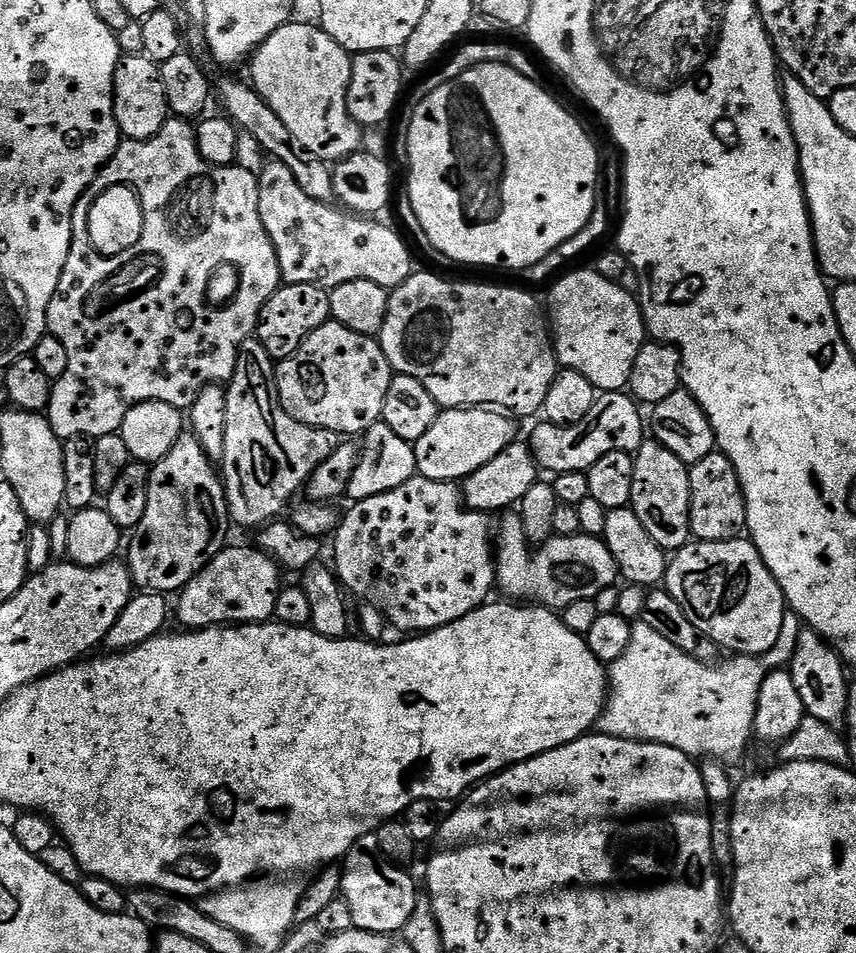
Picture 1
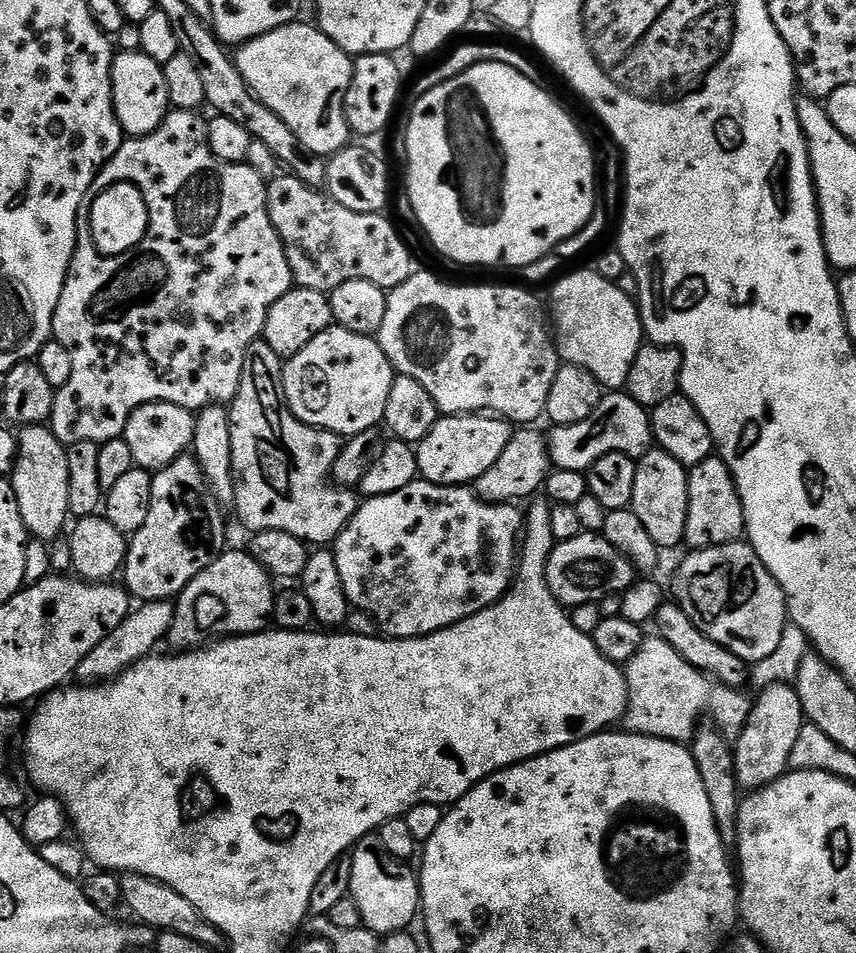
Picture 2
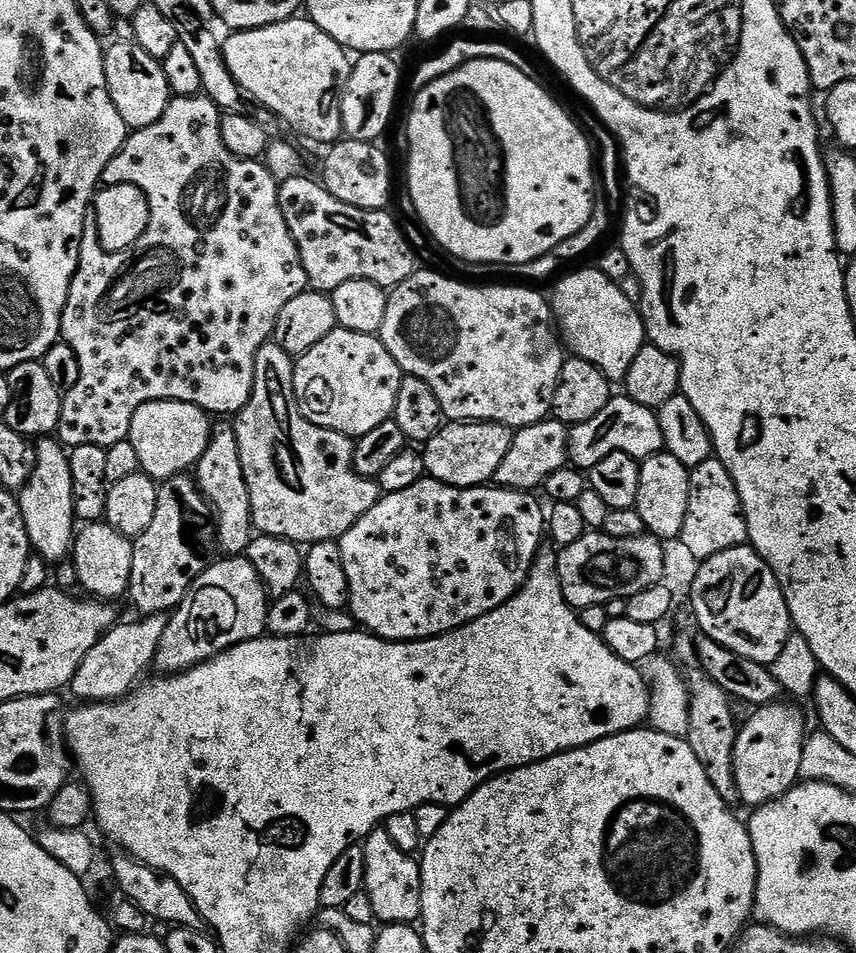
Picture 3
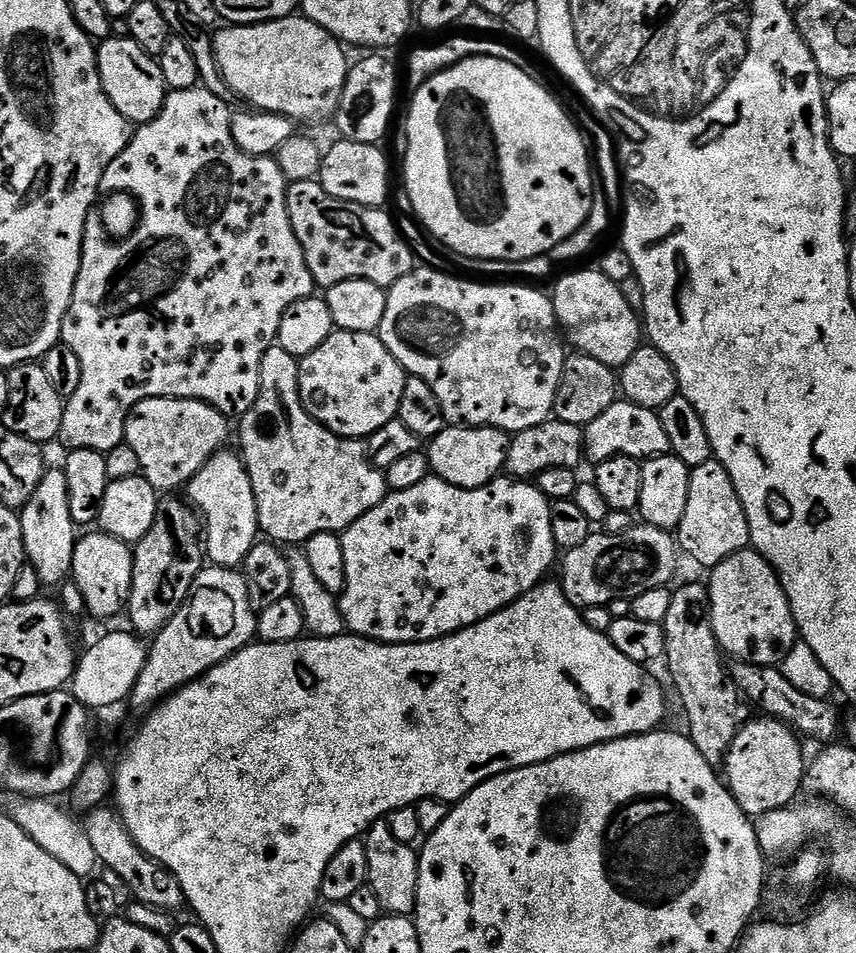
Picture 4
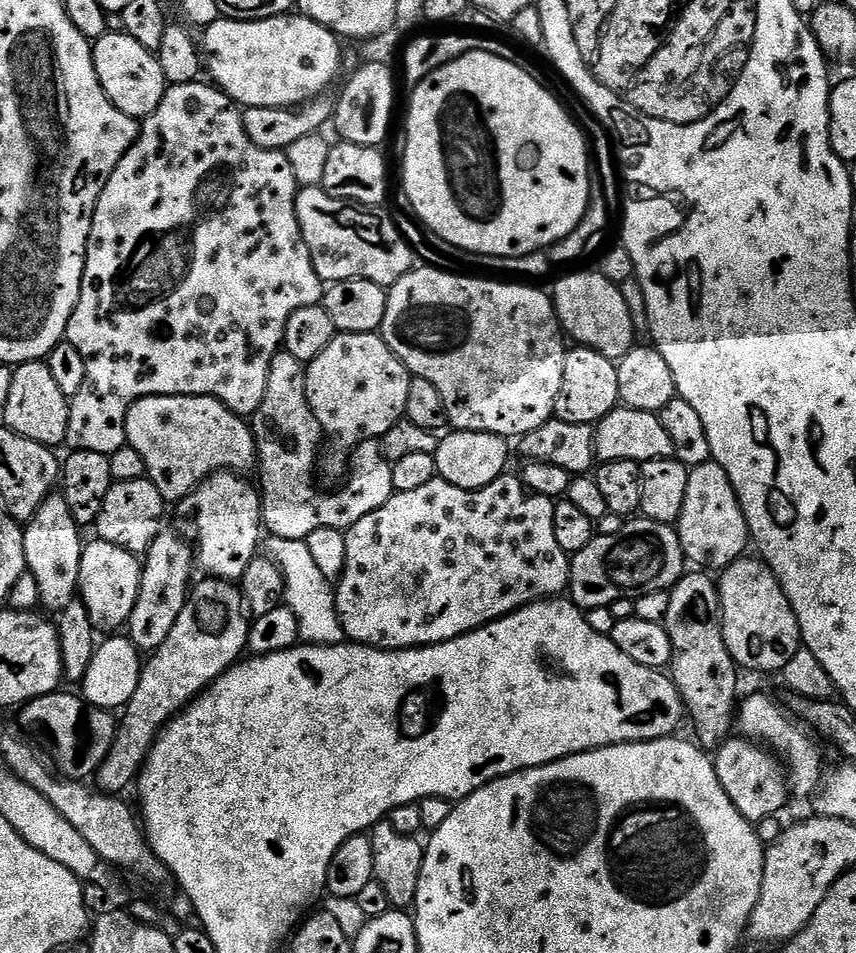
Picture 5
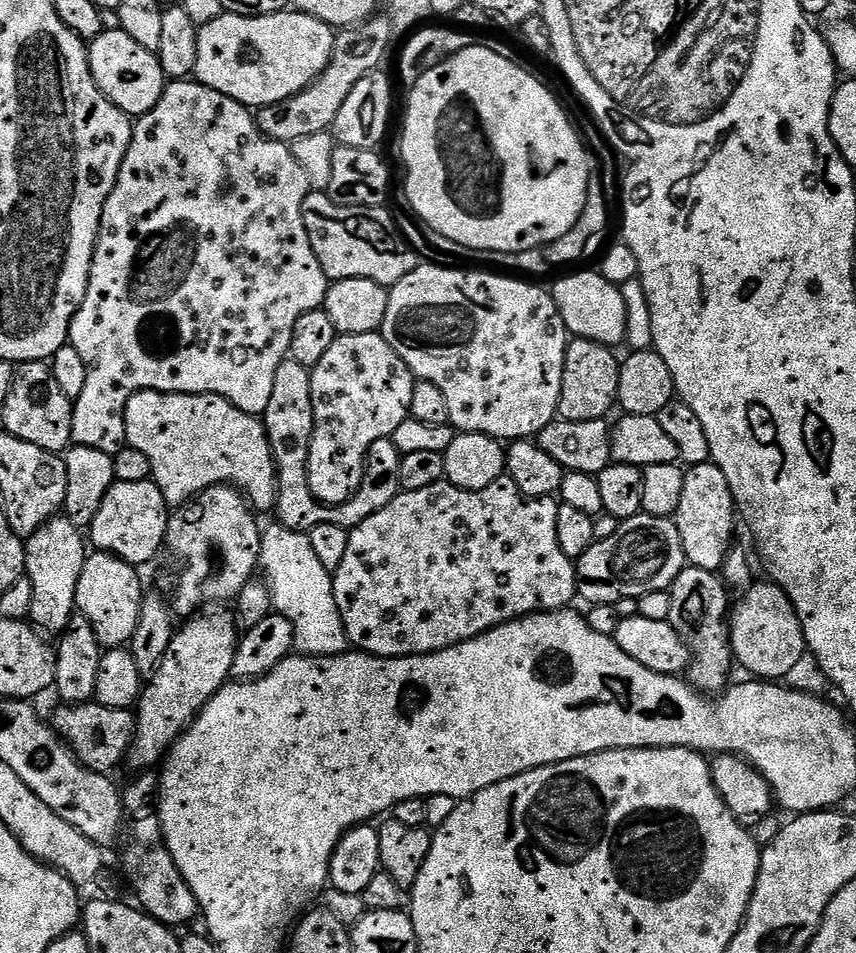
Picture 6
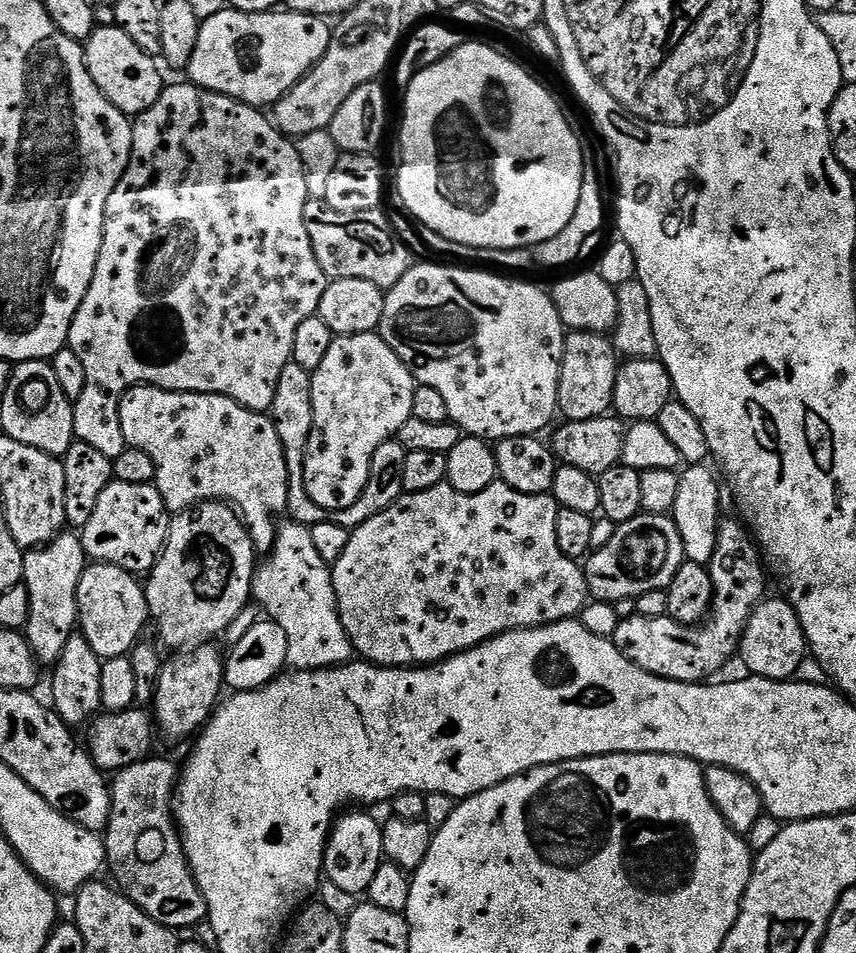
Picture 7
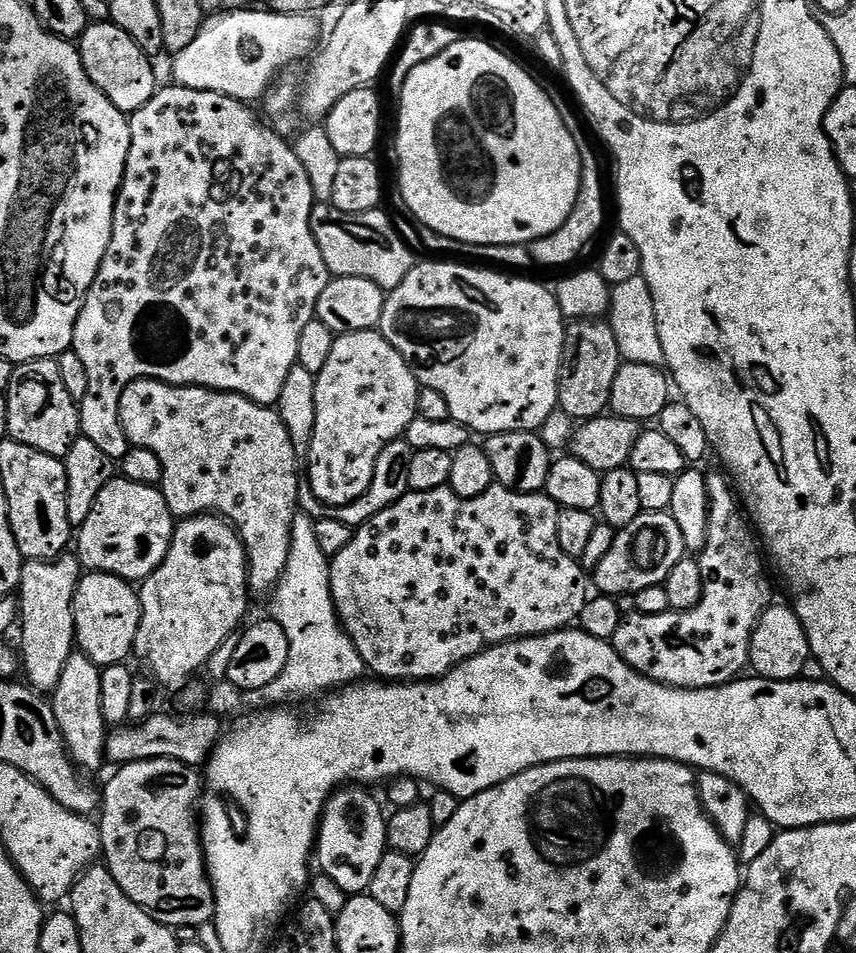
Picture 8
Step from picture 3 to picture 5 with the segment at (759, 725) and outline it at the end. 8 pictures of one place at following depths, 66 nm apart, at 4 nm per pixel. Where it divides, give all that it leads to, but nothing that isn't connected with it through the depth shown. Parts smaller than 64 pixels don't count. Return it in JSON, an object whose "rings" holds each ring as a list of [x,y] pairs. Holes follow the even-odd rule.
{"rings":[[[729,738],[715,749],[714,763],[722,790],[730,794],[730,802],[738,806],[738,814],[742,814],[742,818],[759,822],[781,815],[779,812],[783,810],[784,803],[790,800],[788,777],[785,769],[761,745],[747,738]]]}

